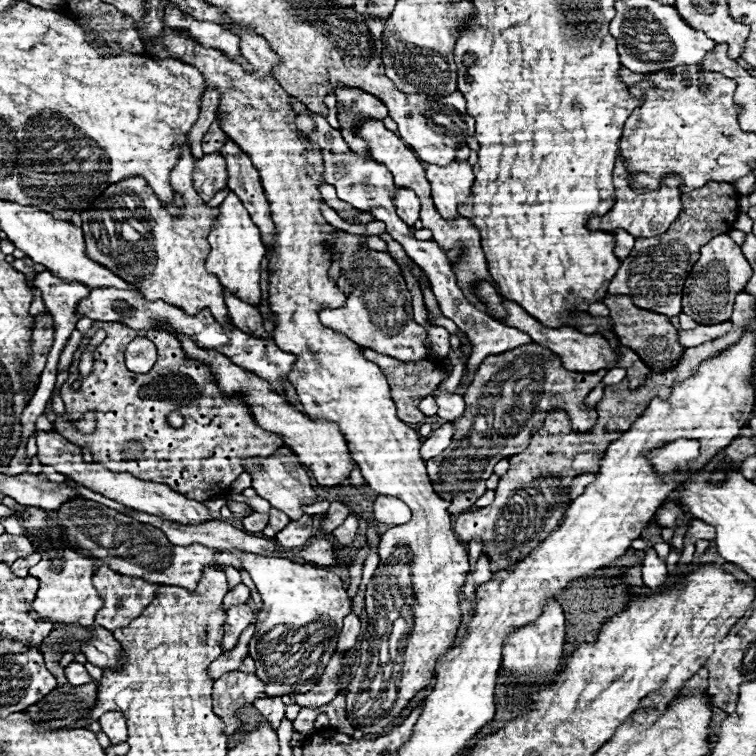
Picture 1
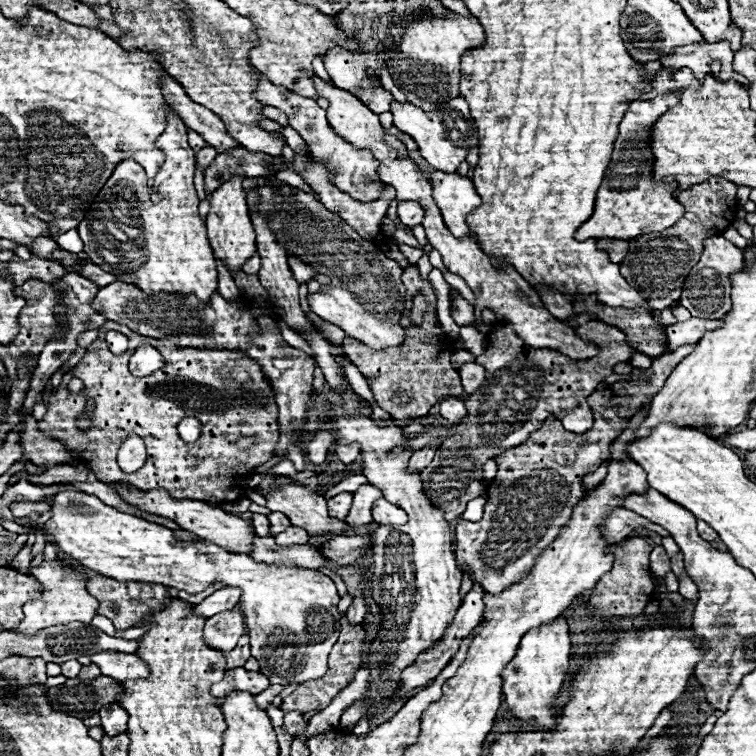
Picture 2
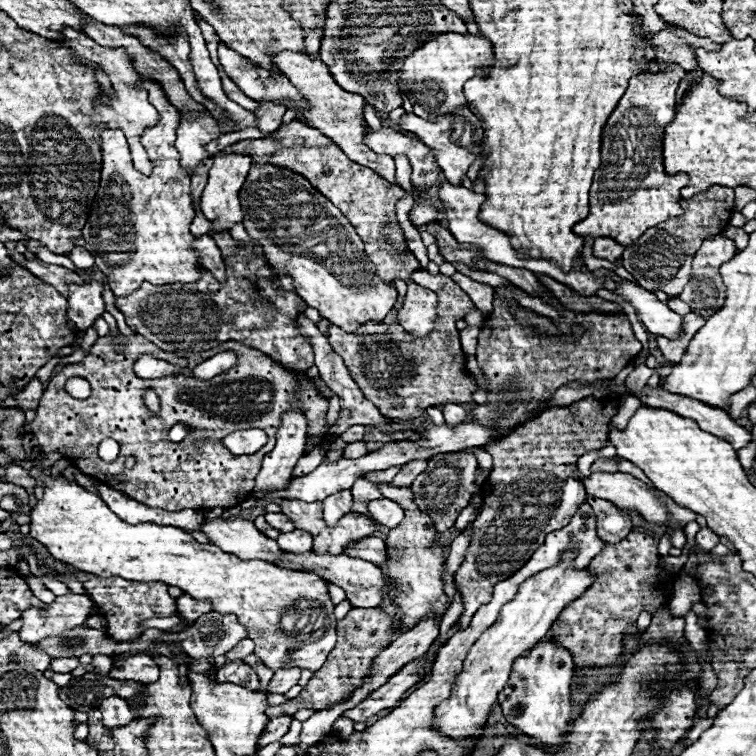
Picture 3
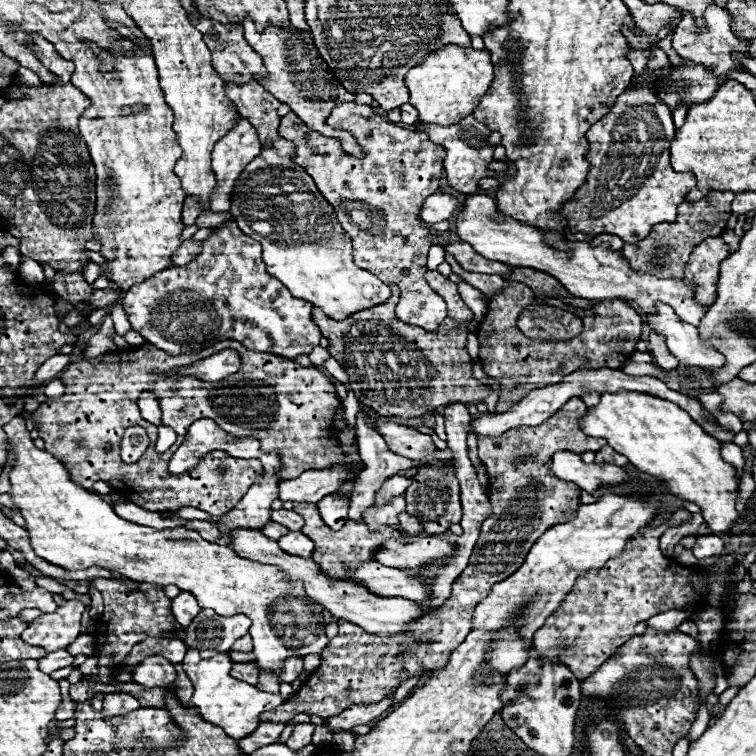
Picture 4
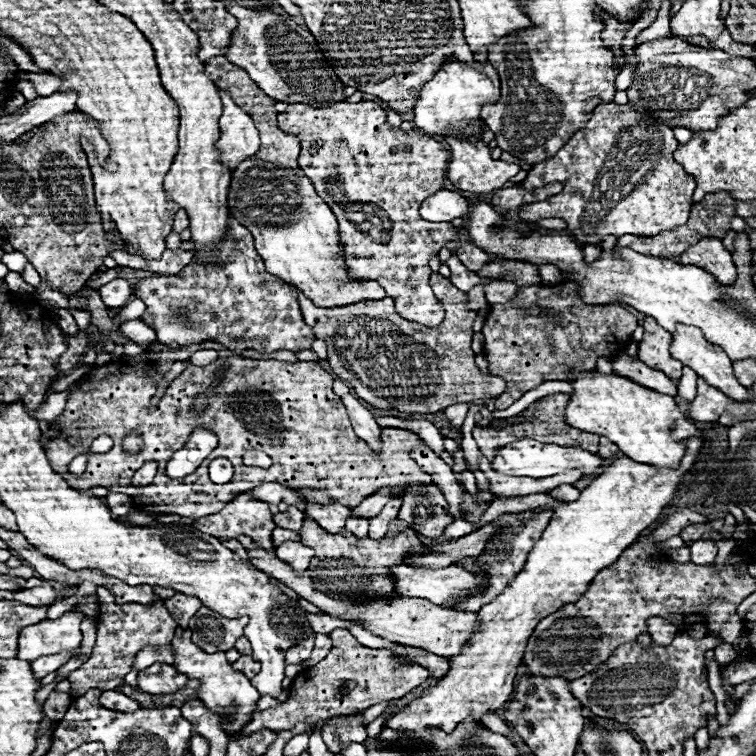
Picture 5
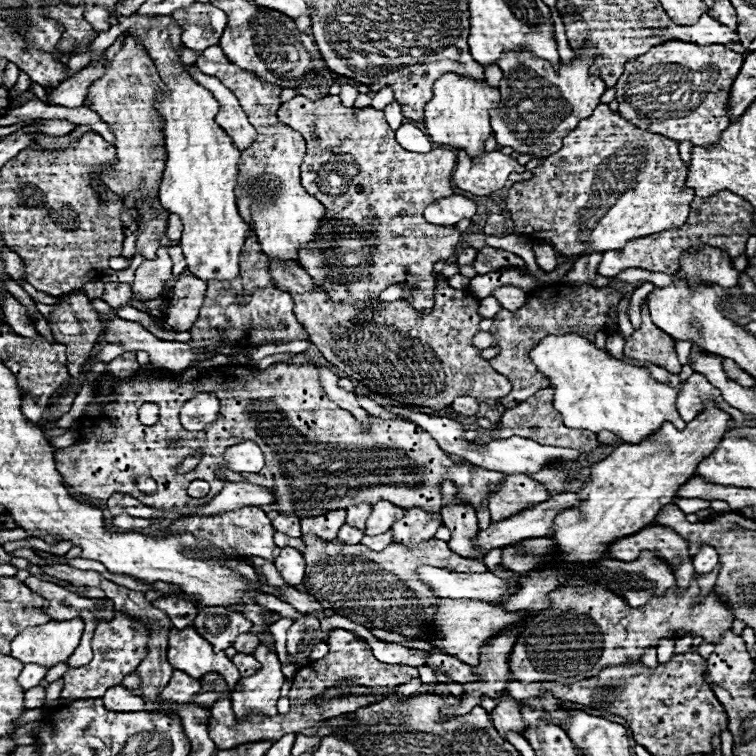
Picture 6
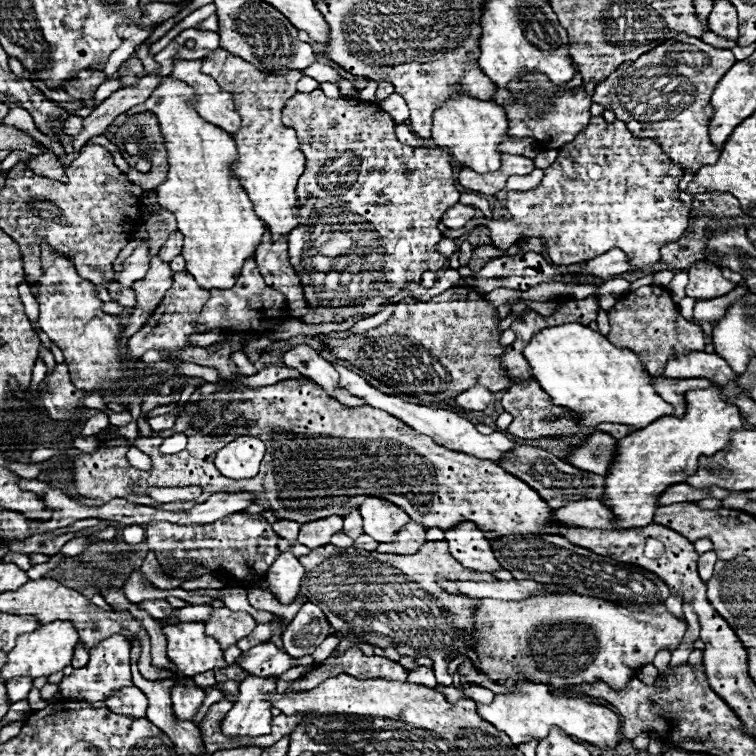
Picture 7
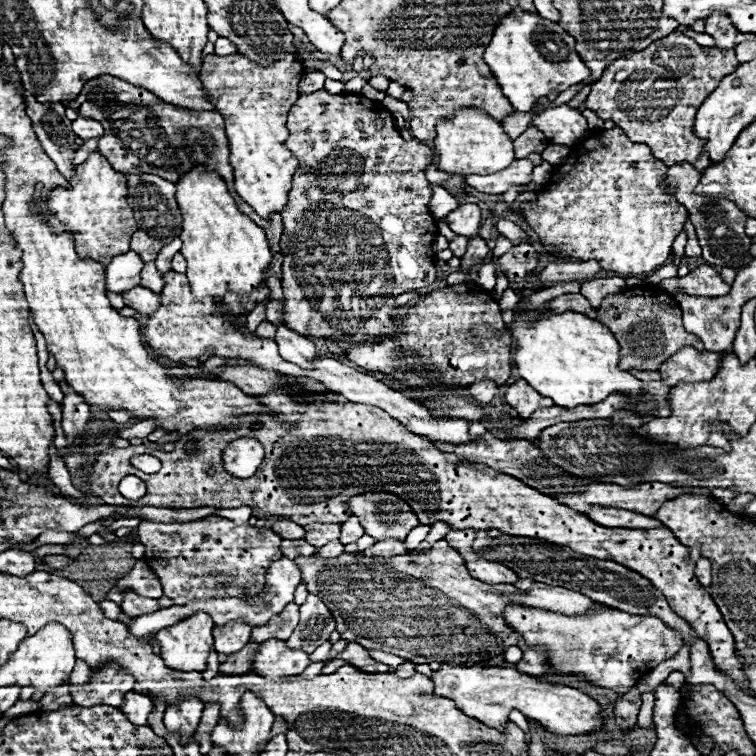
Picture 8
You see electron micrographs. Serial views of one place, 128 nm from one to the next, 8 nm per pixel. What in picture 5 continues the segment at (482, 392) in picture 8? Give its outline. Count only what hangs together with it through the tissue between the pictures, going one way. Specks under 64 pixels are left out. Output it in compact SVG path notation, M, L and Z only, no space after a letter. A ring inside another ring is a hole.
M466 402L464 404L452 404L452 406L448 406L444 410L444 414L446 414L452 430L454 432L462 432L462 422L464 422L464 418L468 414L468 404Z

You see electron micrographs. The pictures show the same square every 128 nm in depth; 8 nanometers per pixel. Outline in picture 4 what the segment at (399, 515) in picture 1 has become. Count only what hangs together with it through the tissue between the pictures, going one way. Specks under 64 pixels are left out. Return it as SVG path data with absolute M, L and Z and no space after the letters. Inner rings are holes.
M396 496L396 498L392 498L390 504L386 504L382 508L368 508L362 514L362 518L370 530L376 530L378 526L394 526L394 524L398 524L398 514L404 512L404 508L406 508L404 498Z

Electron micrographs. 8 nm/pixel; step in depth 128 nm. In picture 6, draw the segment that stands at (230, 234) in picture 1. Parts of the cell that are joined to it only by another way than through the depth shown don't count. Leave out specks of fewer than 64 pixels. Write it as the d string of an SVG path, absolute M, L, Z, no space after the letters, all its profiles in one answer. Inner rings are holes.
M196 66L190 68L190 74L192 74L192 78L196 78L196 82L200 82L204 88L208 88L214 94L214 98L220 102L220 114L216 114L218 126L224 132L228 132L228 136L232 138L234 146L240 152L246 150L256 140L256 130L248 122L248 116L242 110L242 106L238 104L238 98L218 78L202 74Z

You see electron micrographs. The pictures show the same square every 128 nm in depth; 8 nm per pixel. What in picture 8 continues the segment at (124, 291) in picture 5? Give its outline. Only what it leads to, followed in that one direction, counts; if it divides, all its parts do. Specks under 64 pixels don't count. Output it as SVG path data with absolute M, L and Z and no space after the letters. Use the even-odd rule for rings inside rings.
M140 286L128 290L122 298L124 298L126 306L138 310L144 316L150 316L152 312L156 312L160 308L160 294L154 294L146 288L140 288Z

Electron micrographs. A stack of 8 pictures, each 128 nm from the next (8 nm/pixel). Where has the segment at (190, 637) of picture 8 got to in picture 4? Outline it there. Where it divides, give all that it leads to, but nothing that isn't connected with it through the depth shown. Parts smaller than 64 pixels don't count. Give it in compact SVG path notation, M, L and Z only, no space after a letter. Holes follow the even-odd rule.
M188 648L186 658L182 662L182 668L194 684L194 694L190 698L192 706L198 708L198 714L204 720L224 728L224 732L234 740L242 740L248 734L252 734L260 724L260 714L264 710L270 710L270 708L284 702L280 695L260 692L256 686L248 686L246 682L240 682L240 680L232 678L230 676L232 660L230 660L228 654L216 654L214 658L204 660L204 658L200 658L198 650Z

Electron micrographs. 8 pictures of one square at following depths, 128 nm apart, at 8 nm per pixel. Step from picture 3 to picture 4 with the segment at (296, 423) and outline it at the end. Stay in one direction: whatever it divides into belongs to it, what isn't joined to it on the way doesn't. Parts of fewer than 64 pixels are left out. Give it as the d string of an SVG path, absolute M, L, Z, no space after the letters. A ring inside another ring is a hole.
M270 452L264 454L260 462L264 466L264 474L258 478L256 484L250 486L250 490L236 504L236 508L220 516L220 520L216 522L222 534L228 534L228 530L232 528L260 530L266 522L270 522L268 514L270 514L270 504L276 500L278 494L278 484L280 484L278 472L282 468L282 460L276 452Z

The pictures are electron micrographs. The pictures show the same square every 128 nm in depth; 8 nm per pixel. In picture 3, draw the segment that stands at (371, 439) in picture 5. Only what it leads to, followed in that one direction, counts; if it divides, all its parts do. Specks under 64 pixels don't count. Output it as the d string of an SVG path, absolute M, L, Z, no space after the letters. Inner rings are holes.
M481 447L466 448L461 451L474 453L477 458L478 465L483 469L487 476L490 474L493 460L488 452L486 452ZM358 478L350 490L352 490L352 496L354 496L352 512L354 514L364 514L364 516L370 518L370 514L368 514L368 502L383 498L382 493L378 490L378 486L376 486L376 482Z

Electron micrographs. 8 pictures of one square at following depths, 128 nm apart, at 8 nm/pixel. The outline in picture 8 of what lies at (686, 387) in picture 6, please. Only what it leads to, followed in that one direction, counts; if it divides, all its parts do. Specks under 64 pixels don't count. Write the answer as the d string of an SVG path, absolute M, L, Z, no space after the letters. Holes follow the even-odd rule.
M634 370L632 372L638 380L642 380L644 382L644 388L646 388L646 394L652 394L652 398L654 398L654 402L658 402L658 416L662 416L664 418L664 414L670 414L672 410L670 410L670 406L668 406L668 398L664 398L664 394L668 394L668 390L672 388L672 386L668 386L668 384L664 384L662 382L662 376L660 376L660 372L656 372L656 370L646 370L646 372L640 372L640 370Z

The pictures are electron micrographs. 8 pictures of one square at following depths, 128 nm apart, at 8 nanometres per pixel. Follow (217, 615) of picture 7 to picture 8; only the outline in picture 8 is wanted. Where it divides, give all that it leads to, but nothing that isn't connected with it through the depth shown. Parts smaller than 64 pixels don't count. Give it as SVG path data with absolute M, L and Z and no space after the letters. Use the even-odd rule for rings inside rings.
M226 622L214 632L214 648L222 654L234 654L242 650L250 642L252 626L244 626L244 622Z

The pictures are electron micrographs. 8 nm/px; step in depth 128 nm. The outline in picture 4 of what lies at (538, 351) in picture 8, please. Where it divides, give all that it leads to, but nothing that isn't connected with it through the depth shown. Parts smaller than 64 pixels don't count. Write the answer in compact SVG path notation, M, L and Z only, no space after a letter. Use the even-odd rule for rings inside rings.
M638 392L602 394L600 404L588 408L580 426L588 436L606 438L610 448L626 456L640 472L654 476L668 494L700 506L712 532L728 532L738 522L736 468L722 460L722 442L708 436L680 406Z

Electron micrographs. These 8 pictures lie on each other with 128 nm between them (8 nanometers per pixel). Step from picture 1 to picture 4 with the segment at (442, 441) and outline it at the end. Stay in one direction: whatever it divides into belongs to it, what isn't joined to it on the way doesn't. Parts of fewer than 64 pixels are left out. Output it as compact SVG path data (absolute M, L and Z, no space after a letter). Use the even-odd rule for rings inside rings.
M394 474L394 476L392 476L392 478L388 478L388 480L384 482L384 486L378 490L374 506L384 504L384 502L388 502L388 500L390 500L390 498L394 498L394 496L404 494L404 492L406 492L406 488L408 488L410 484L412 484L412 478L404 478L404 474Z

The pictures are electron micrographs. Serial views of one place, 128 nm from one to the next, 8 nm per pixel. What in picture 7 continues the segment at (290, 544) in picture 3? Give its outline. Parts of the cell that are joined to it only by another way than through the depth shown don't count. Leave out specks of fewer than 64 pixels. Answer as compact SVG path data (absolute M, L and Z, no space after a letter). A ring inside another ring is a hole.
M282 552L266 574L270 588L274 588L274 592L278 594L276 598L282 604L290 604L298 596L302 578L304 578L304 568L292 552Z

